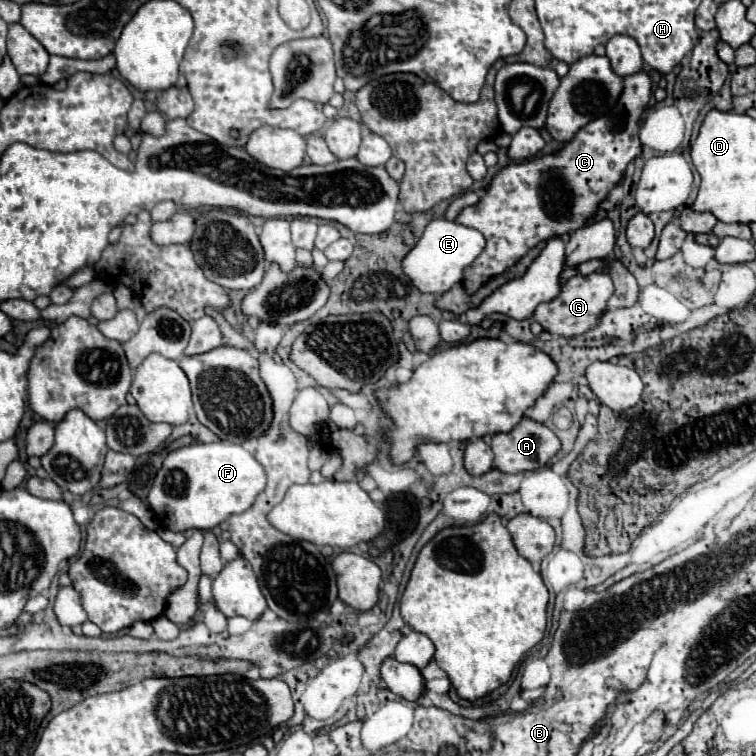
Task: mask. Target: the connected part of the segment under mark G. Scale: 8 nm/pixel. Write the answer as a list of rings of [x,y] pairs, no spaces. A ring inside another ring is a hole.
[[[593,272],[589,276],[577,274],[567,280],[567,284],[561,288],[557,298],[543,302],[535,308],[533,320],[539,322],[547,332],[557,336],[571,338],[571,336],[585,334],[589,328],[593,328],[599,322],[599,316],[603,314],[611,294],[613,294],[613,280],[607,272]]]

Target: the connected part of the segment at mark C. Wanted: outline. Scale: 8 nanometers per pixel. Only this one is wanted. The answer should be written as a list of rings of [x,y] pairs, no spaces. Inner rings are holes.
[[[645,72],[625,76],[619,110],[591,120],[571,142],[553,154],[505,166],[493,176],[485,196],[475,206],[461,210],[455,220],[463,226],[477,228],[487,240],[487,248],[463,272],[467,294],[477,292],[489,278],[511,268],[539,242],[587,226],[587,220],[597,214],[619,170],[625,170],[627,164],[641,154],[639,122],[649,98],[651,80]]]

